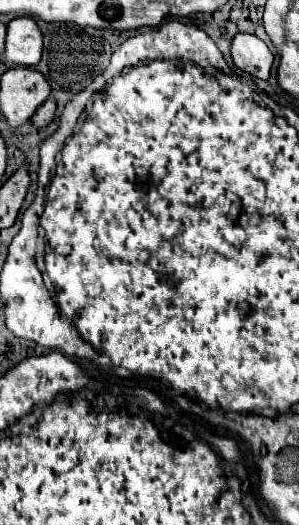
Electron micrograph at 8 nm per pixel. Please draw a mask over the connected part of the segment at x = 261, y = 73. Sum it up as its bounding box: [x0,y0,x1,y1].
[231,34,273,80]

